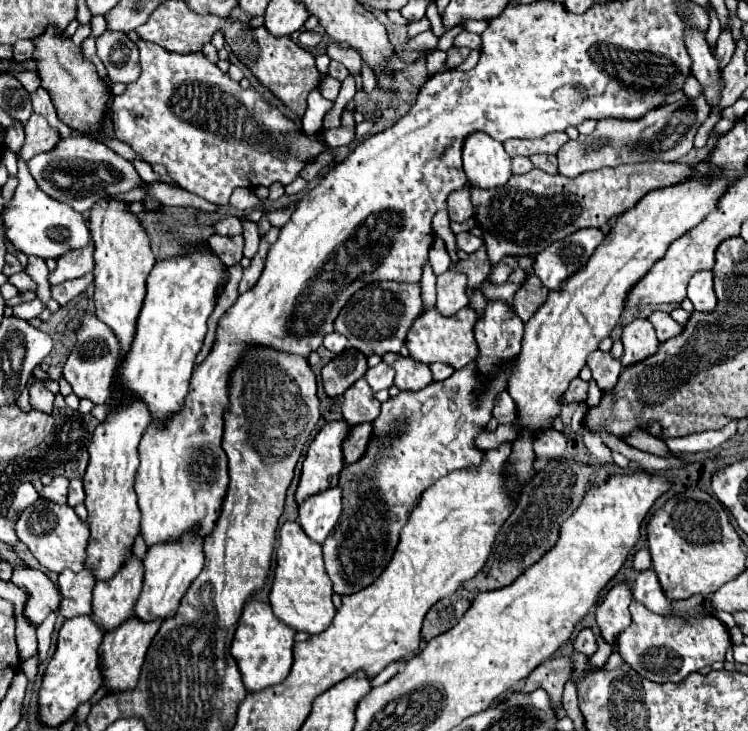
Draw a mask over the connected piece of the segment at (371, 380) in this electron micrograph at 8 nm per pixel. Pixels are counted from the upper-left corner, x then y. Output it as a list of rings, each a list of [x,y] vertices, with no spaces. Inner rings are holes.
[[[384,361],[372,369],[366,371],[366,381],[374,391],[390,389],[394,383],[394,369],[390,369]]]

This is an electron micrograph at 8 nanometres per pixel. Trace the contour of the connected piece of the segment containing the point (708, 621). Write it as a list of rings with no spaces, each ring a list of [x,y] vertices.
[[[702,595],[674,601],[672,609],[678,609],[680,615],[670,617],[652,613],[638,601],[632,601],[632,623],[616,637],[616,651],[634,671],[656,683],[680,683],[688,673],[700,671],[702,667],[716,661],[724,661],[728,647],[732,647],[728,627],[722,625],[714,615],[706,615],[700,611],[704,601],[706,599]]]

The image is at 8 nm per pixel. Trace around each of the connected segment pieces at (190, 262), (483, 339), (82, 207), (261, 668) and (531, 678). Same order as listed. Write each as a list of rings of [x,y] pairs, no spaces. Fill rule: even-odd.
[[[192,249],[190,253],[168,257],[158,261],[146,279],[146,299],[138,317],[132,349],[120,367],[120,387],[140,399],[144,399],[152,411],[152,419],[164,421],[170,413],[178,411],[188,393],[194,359],[202,347],[206,335],[206,321],[216,307],[222,287],[228,283],[228,267],[212,249]]]
[[[488,301],[482,317],[476,323],[476,343],[480,355],[476,357],[478,373],[488,375],[494,365],[500,365],[520,353],[524,323],[506,301]]]
[[[72,133],[68,139],[60,141],[56,149],[32,157],[28,161],[28,167],[34,181],[44,193],[58,201],[70,203],[80,213],[88,211],[90,205],[104,195],[126,193],[142,183],[130,161],[126,161],[122,155],[114,153],[106,145],[78,133]]]
[[[250,599],[244,605],[242,617],[238,621],[238,629],[234,633],[234,641],[230,647],[230,653],[238,661],[238,669],[242,673],[244,685],[248,693],[258,693],[268,687],[274,687],[282,683],[292,667],[292,645],[296,631],[288,625],[284,625],[280,619],[274,617],[268,603],[260,603],[256,599]]]
[[[568,657],[548,659],[528,675],[528,679],[520,689],[528,693],[528,691],[534,691],[536,687],[542,687],[548,691],[548,695],[552,697],[552,703],[558,707],[562,699],[564,683],[570,679],[570,671],[572,671],[572,661],[568,661]]]

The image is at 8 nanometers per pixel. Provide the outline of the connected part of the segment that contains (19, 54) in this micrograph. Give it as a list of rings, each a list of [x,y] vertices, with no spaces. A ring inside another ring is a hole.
[[[16,41],[14,43],[14,59],[24,61],[34,55],[34,43],[32,41]]]

